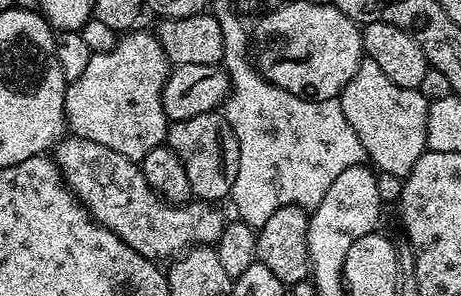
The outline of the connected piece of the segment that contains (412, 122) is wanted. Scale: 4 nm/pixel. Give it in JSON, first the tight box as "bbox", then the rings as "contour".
{"bbox":[338,60,429,180],"contour":[[[365,60],[345,84],[338,101],[342,116],[346,116],[350,128],[354,128],[367,161],[381,175],[393,174],[397,180],[407,178],[410,168],[414,168],[428,145],[426,120],[429,102],[420,95],[419,90],[398,88],[398,84],[394,84],[394,80],[378,68],[378,64]]]}

